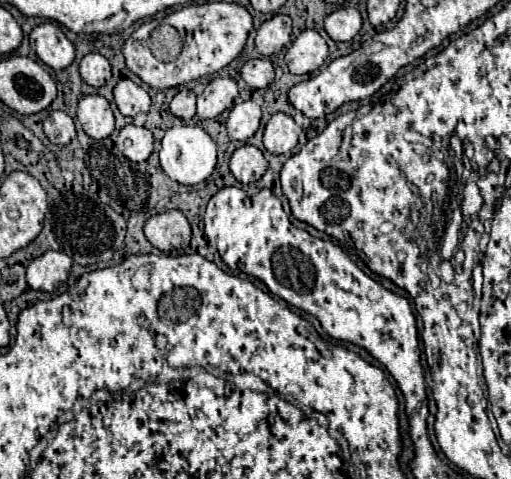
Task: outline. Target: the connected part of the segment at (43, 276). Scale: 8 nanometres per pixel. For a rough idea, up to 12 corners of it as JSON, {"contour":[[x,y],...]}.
{"contour":[[46,251],[26,269],[28,287],[54,293],[66,279],[72,259]]}

